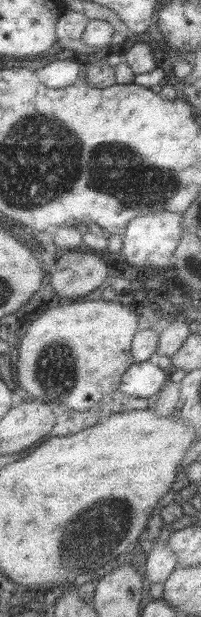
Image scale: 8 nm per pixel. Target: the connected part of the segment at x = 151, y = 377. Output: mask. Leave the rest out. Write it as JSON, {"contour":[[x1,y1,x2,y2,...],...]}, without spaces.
{"contour":[[153,360,132,364,123,372,118,391,130,397,151,400,168,380,169,371,158,368]]}

